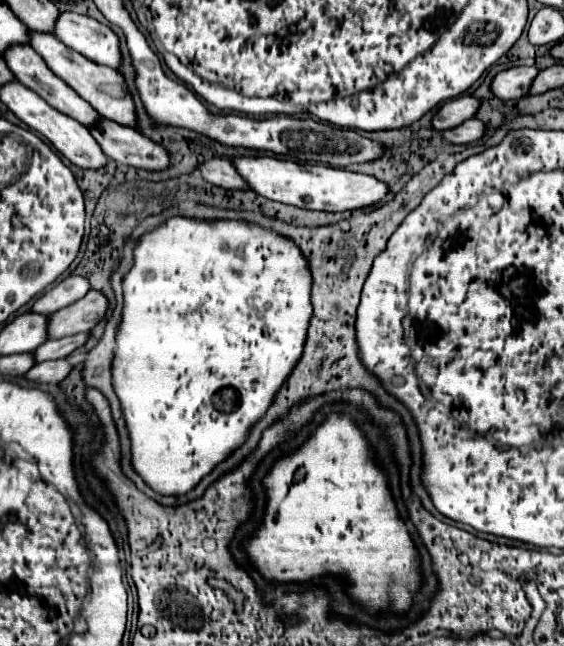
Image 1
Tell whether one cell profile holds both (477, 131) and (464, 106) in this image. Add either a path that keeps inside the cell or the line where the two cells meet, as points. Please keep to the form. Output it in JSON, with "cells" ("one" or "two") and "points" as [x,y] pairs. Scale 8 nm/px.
{"cells":"two","points":[[440,132],[453,127],[457,127],[457,125],[461,125],[461,123],[464,123],[465,121],[474,118]]}

